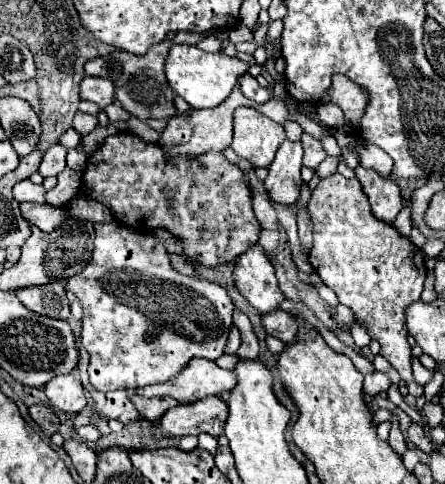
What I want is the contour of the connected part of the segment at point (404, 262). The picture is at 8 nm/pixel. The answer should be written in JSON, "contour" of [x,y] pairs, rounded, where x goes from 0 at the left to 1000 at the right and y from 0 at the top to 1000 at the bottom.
{"contour":[[[762,355],[721,372],[690,421],[703,467],[703,512],[694,545],[708,550],[726,587],[735,587],[762,624],[807,645],[816,669],[834,669],[834,694],[856,711],[856,736],[897,769],[924,818],[951,818],[951,798],[924,773],[924,719],[915,711],[910,640],[946,620],[960,566],[955,529],[879,463],[847,455],[829,430],[825,405],[802,368],[775,368]]]}

